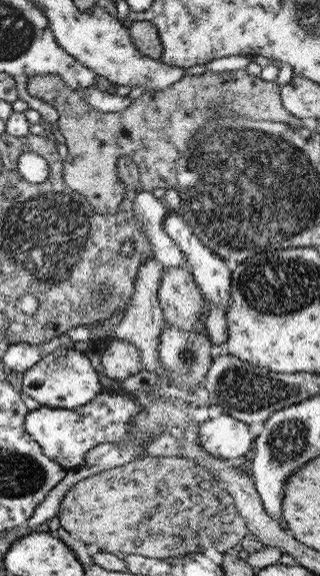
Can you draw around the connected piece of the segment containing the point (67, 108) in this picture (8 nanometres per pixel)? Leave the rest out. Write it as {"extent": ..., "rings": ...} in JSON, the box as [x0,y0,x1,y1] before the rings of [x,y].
{"extent":[26,69,301,216],"rings":[[[238,69],[226,74],[202,73],[184,75],[174,84],[162,90],[144,91],[124,110],[104,112],[92,108],[78,89],[69,89],[56,75],[34,75],[26,83],[26,92],[52,105],[58,113],[57,125],[64,137],[67,153],[63,157],[63,181],[70,191],[81,194],[86,203],[96,214],[102,216],[117,212],[124,199],[125,188],[118,178],[117,160],[127,157],[139,168],[139,181],[142,191],[151,192],[154,188],[168,188],[177,185],[175,162],[182,152],[186,152],[188,141],[205,126],[205,122],[218,122],[218,118],[251,118],[252,120],[269,120],[289,126],[301,126],[299,118],[292,116],[282,105],[279,97],[278,83],[264,81],[260,77],[249,75],[246,70]]]}

